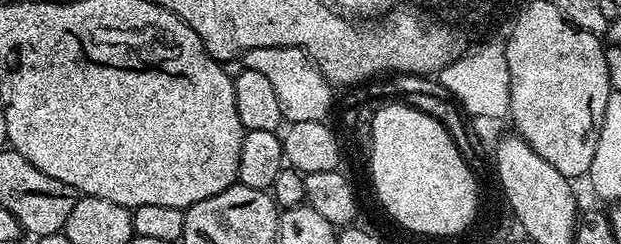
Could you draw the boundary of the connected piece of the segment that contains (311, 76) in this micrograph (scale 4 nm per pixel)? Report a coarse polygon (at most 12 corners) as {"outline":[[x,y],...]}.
{"outline":[[257,48],[287,122],[326,121],[335,90],[302,48]]}

